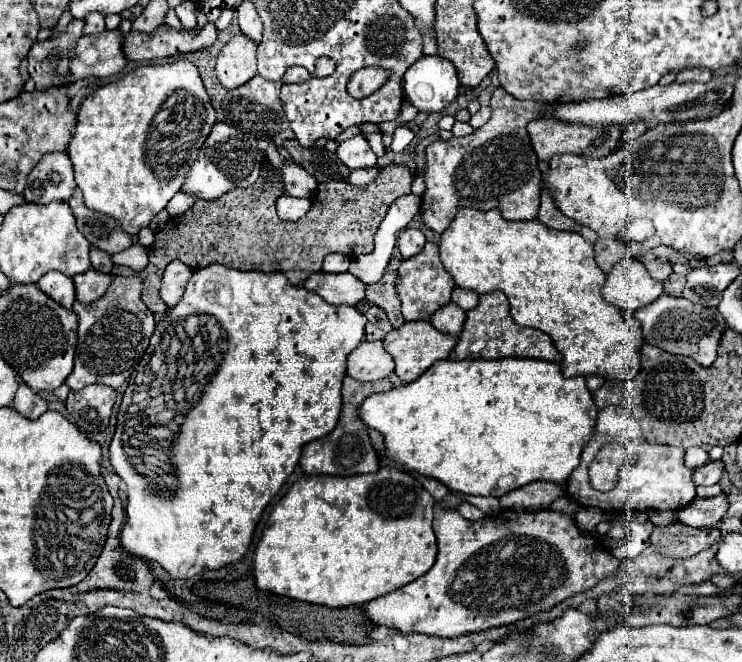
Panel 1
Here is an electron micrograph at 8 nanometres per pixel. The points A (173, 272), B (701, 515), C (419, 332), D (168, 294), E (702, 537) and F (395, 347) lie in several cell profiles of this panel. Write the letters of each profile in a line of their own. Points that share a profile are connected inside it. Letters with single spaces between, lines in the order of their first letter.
A D
B
C F
E

